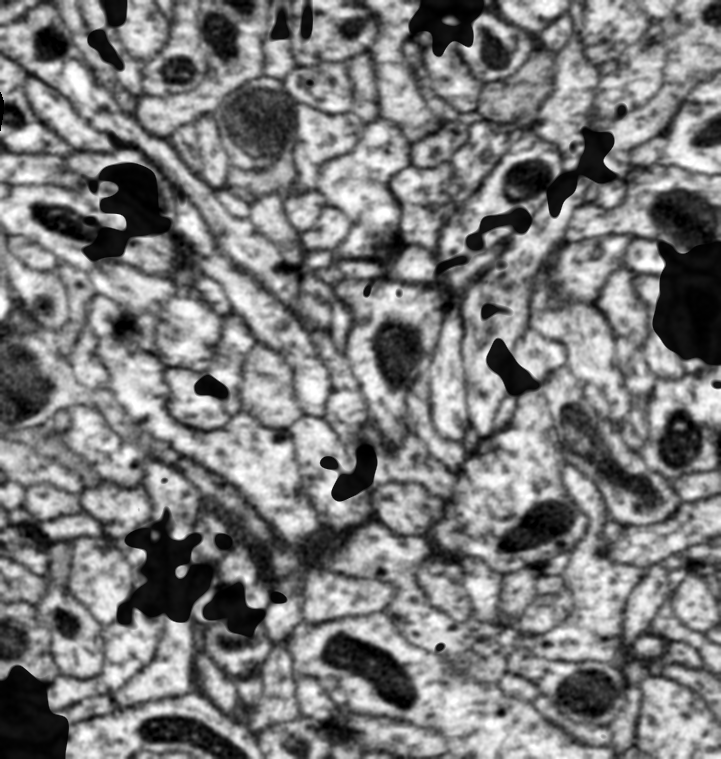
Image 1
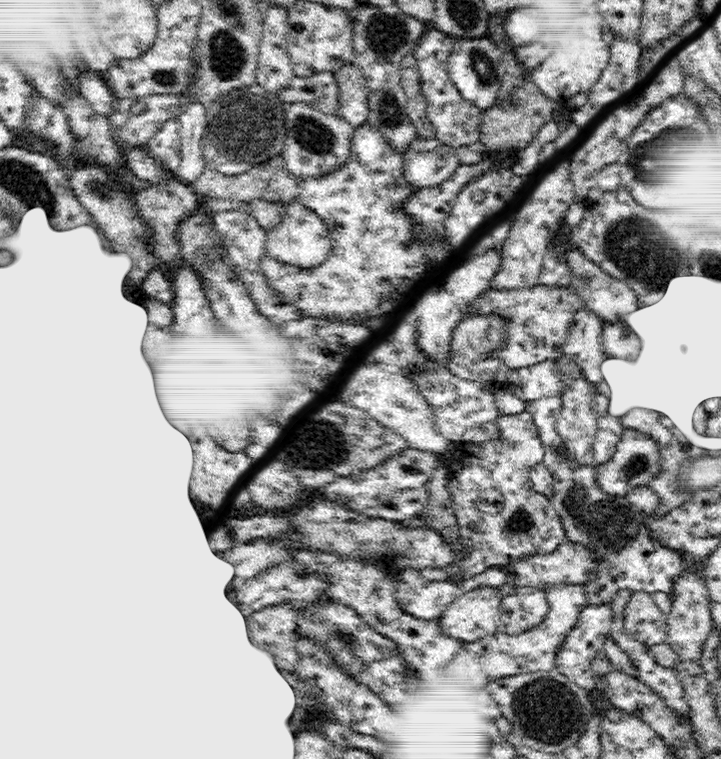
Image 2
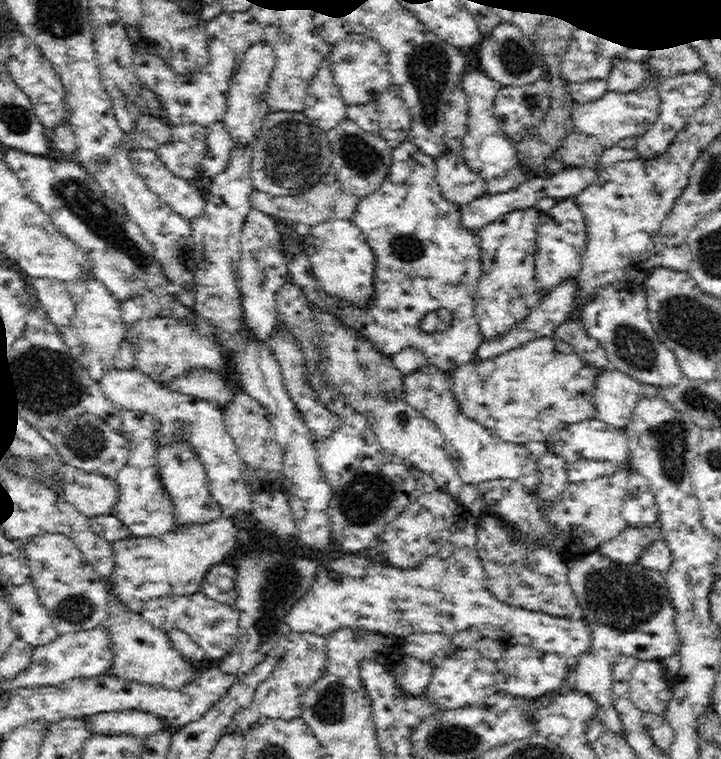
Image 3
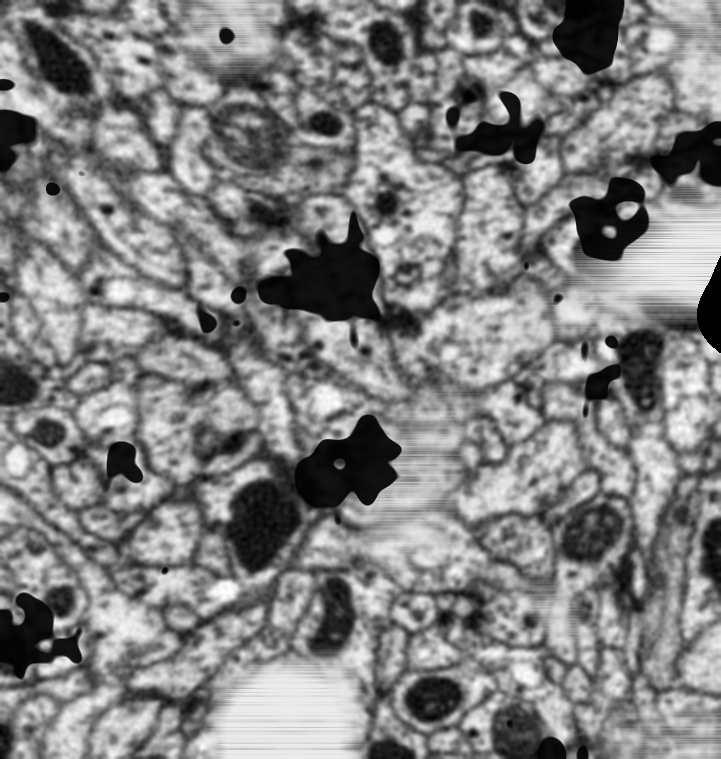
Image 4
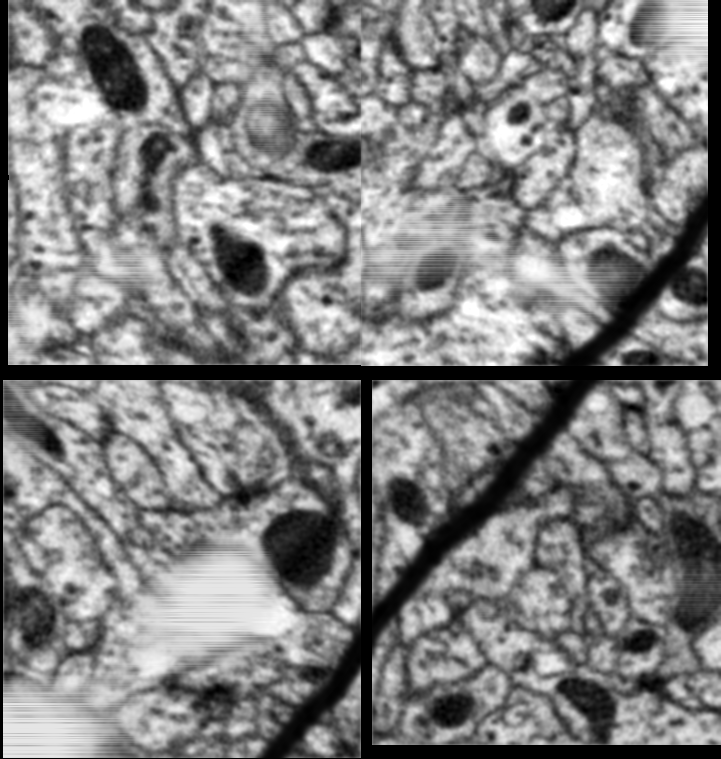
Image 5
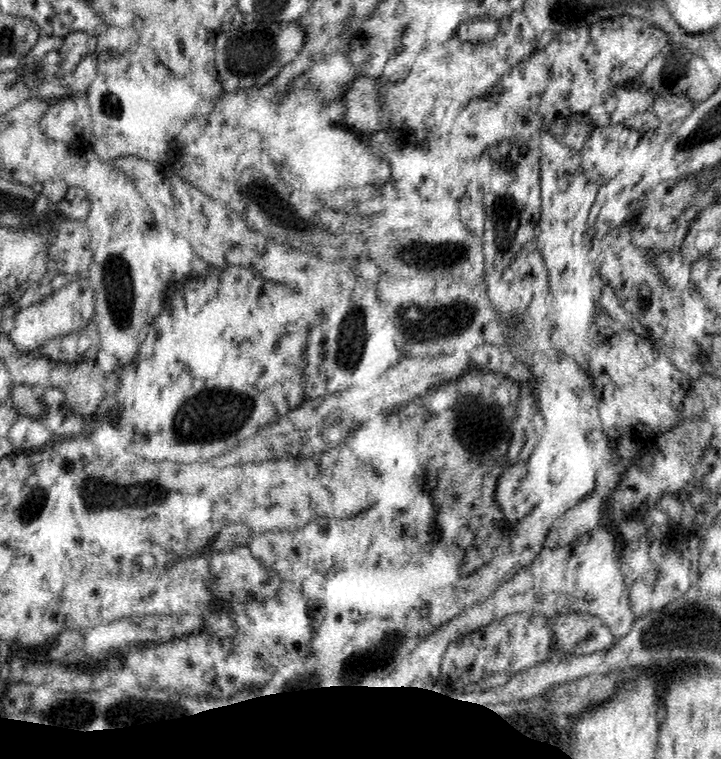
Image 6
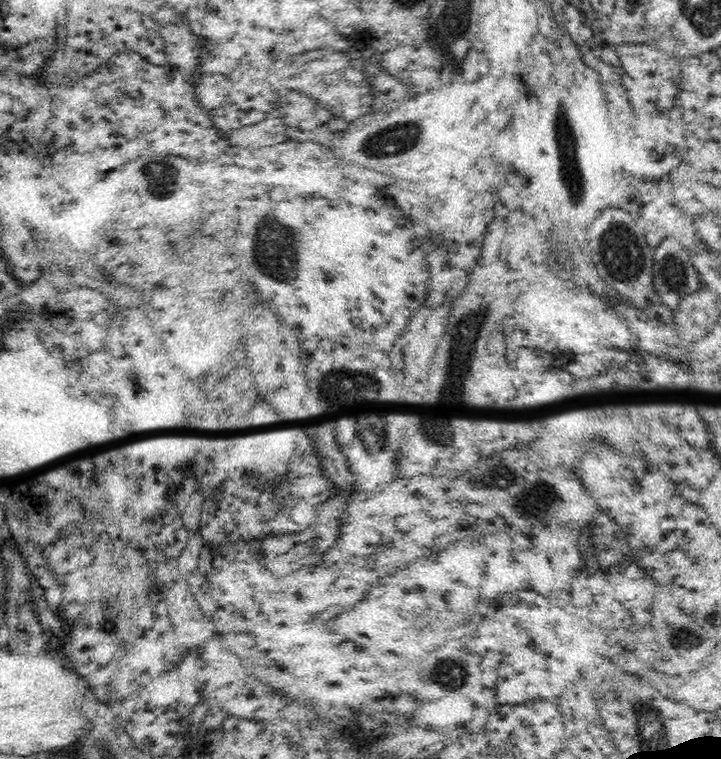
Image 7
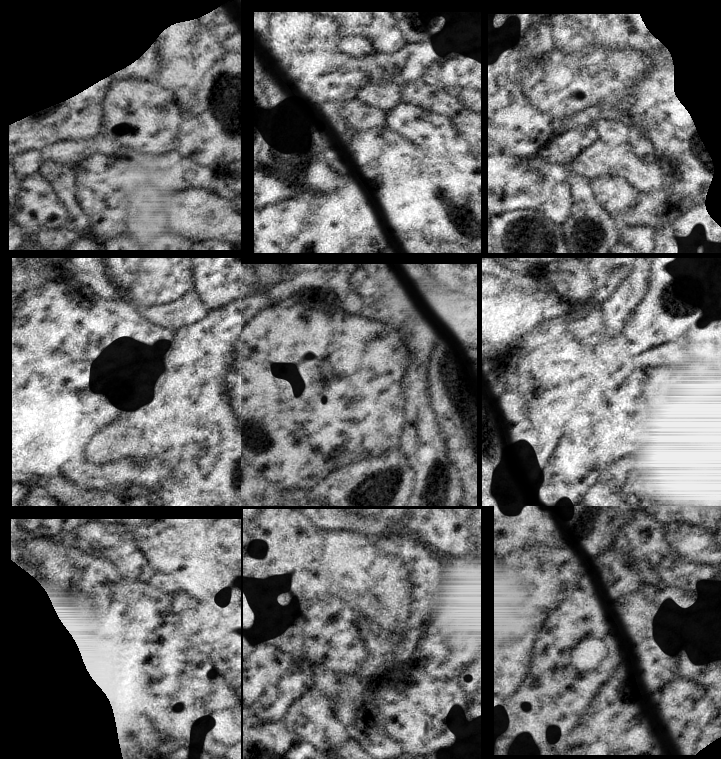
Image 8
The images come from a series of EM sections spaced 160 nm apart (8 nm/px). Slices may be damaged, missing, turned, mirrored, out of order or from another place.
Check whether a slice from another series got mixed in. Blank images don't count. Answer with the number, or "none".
none

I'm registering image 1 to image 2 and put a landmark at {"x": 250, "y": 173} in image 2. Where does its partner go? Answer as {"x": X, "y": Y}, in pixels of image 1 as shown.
{"x": 276, "y": 168}

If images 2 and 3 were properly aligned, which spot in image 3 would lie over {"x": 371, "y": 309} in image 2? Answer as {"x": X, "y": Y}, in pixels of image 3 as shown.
{"x": 387, "y": 324}

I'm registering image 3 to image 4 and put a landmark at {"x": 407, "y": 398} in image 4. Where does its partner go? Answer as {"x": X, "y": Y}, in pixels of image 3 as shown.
{"x": 425, "y": 445}

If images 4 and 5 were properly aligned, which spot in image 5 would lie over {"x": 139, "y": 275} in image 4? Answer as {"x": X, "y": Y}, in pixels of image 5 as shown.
{"x": 135, "y": 258}

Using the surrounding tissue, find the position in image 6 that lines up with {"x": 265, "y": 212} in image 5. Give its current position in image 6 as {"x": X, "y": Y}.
{"x": 168, "y": 392}

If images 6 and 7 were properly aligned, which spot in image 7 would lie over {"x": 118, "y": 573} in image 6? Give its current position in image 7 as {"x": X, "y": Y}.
{"x": 69, "y": 212}

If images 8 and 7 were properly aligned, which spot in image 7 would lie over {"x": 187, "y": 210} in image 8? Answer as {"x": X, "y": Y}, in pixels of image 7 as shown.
{"x": 297, "y": 65}

